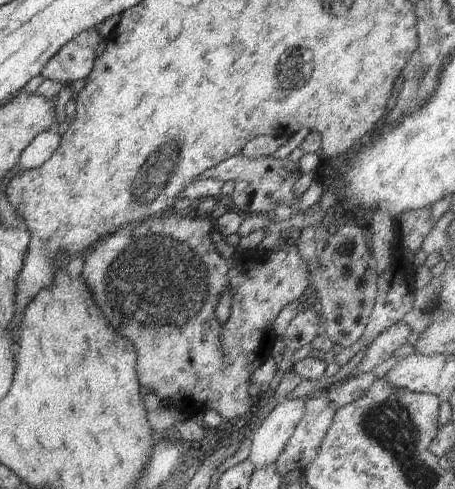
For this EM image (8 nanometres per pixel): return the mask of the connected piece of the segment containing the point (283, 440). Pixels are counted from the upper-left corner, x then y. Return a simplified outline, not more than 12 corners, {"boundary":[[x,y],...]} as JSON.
{"boundary":[[282,399],[256,430],[249,459],[275,464],[302,420],[306,399]]}

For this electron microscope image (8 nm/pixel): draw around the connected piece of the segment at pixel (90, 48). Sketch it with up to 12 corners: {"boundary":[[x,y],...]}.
{"boundary":[[97,28],[80,32],[46,62],[41,75],[64,84],[92,70]]}

